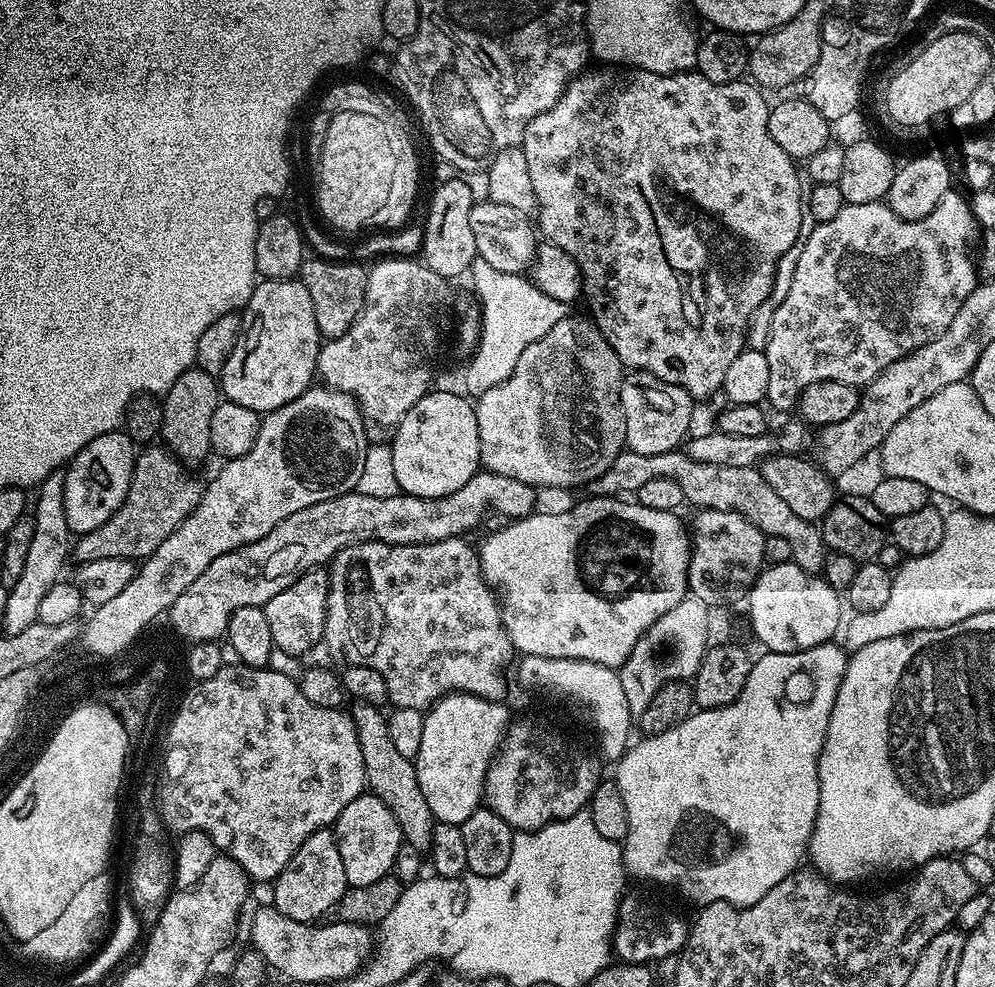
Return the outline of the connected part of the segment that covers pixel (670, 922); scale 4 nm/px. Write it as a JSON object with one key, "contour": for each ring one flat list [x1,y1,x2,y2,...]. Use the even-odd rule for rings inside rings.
{"contour":[[632,892,621,895,620,908,616,912,616,929,612,931,612,950,617,961,625,964,647,964,652,960,675,957,688,940,690,924,686,919,651,904,644,896]]}

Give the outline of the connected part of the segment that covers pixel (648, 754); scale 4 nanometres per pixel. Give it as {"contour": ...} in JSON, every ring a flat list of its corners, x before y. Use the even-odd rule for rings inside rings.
{"contour":[[829,642,827,644,819,644,810,650,802,650,801,652,769,652,763,653,761,660,757,659,750,670,750,678,746,678,746,686,742,686,742,694,738,694,738,698,734,702,730,702,721,708,705,708,703,710,693,711,691,716,685,718,681,724,674,726,670,730,666,730,662,734,654,734,653,736,644,736,640,741,633,743,627,749,623,756,620,757,615,765,616,773,614,779,618,790,622,794,622,802,626,804,626,818,628,819,628,832,624,835,622,841,624,853,624,867,629,877,637,876,640,880,653,880,656,884,661,884,664,888,673,888,676,892,681,892,688,900,693,900,696,906,705,904,713,904,721,900,727,904,732,904,736,908,749,908,754,906,754,902,758,902,758,898,766,898,766,894,770,894,770,890,774,890,774,886,778,886,778,882,782,882,782,878,786,878,792,872,797,871,801,867,800,859,805,859,808,843,812,837,812,830,816,825,816,814,818,812,818,802,820,801,820,783,818,782,818,766,817,760,820,758,820,751,824,745,826,738,826,726,830,718,830,710,834,708,834,698,838,694,838,686,844,677,844,671,848,665,849,653,845,651,839,643]]}

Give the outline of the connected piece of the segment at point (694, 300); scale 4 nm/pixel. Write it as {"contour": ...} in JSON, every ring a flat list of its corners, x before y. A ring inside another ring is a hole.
{"contour":[[585,70,569,82,558,98,558,102,550,106,550,110,538,114,538,118,534,118,526,126,522,147,530,169,530,186,534,188,536,199,534,224,539,235,547,243,564,250,578,266,582,296,585,301,588,299,588,308,592,311,590,319,606,338,614,354,618,354,620,363,625,369,654,374,654,378,667,384,680,386,693,398,712,398,708,396,714,395,715,392,717,395,723,389,730,362,734,362,734,358,738,358,738,354,746,347,746,337,750,327,748,319,763,306,768,294,770,296,773,293,776,265,787,257,784,255,788,251,789,253,793,251,794,245,801,239,802,188,800,192,800,180,796,177,797,165,792,157,786,154,786,150,782,150,782,146,778,146,770,138,768,133,770,104,769,101,764,101,765,93,755,83,741,78,734,82,719,84,710,82,710,78,695,70,675,72,669,76,658,74,655,70,636,70,633,73,633,76,626,77,619,84,618,81,612,80,608,72],[630,204,644,204,646,208,652,208,654,216,658,218,654,222,654,230,658,236,658,246,662,246,660,250,662,250,664,262,672,268,670,276,676,282,676,290,680,298,680,320,684,320,684,324,690,326,690,330,686,332,684,332,684,326,682,328,676,326,676,334,670,336,670,332,666,332,664,336,662,332,664,322,650,320,648,306,642,306,642,304,638,306,638,288,634,288,634,270,630,270]]}

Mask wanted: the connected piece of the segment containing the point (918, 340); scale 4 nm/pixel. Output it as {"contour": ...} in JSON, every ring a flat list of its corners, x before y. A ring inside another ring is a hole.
{"contour":[[947,192,942,202,938,202,938,206,934,206,934,210,926,214,926,218,917,220,898,218,884,202,845,204,842,210,838,210,838,214,834,214,834,218,830,218,830,222,816,224,813,232,803,237,799,245,800,253,799,248,795,253,797,256,792,264,792,275,788,277,786,294,779,297,780,305,773,310,772,317,769,318,768,324,766,323,766,339,763,341,762,350,766,354,766,362,770,362,770,386,766,397,769,409,777,408,780,412,786,411,787,408,795,409,802,390,806,390,806,386,814,386,814,382,846,382,857,386,869,384,874,378,878,378,878,374,886,366,926,346,928,342,934,342,934,338,938,338,938,334,942,334,950,326,950,322,954,322,954,314,958,314,958,310,978,283,978,260,974,255,978,248,978,225,972,213,971,203,965,197,963,200,958,192]]}

